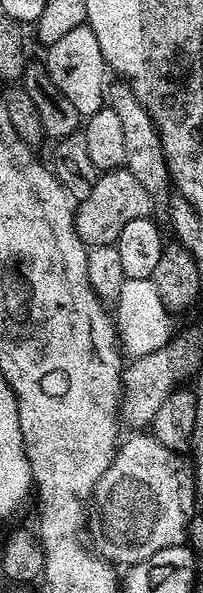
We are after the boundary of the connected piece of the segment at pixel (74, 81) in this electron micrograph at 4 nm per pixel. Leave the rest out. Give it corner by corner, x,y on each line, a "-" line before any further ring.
83,22
75,30
65,34
59,42
48,45
49,52
43,57
45,69
51,74
51,82
59,86
59,90
75,106
82,118
96,114
107,104
107,65
103,58
103,50
99,50
99,38
91,31
88,23

